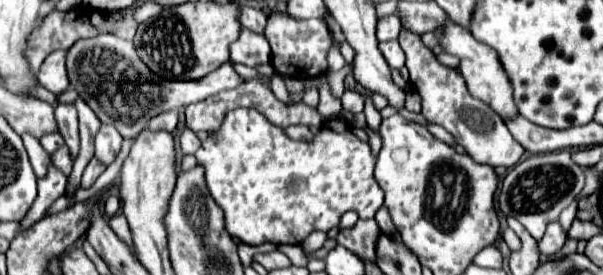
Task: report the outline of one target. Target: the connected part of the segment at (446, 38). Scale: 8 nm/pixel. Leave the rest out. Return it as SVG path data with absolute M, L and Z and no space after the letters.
M451 20L443 22L443 26L439 26L439 28L443 28L443 34L439 36L439 46L443 48L443 52L459 58L459 66L457 68L459 68L461 76L465 78L465 84L467 84L469 92L475 98L487 102L495 112L501 114L503 120L507 120L513 114L517 114L517 108L515 108L515 102L513 102L511 84L507 80L507 74L501 68L501 62L497 58L495 50L491 50L491 46L475 40L469 30L465 30L463 26L459 26L459 24L451 22Z

